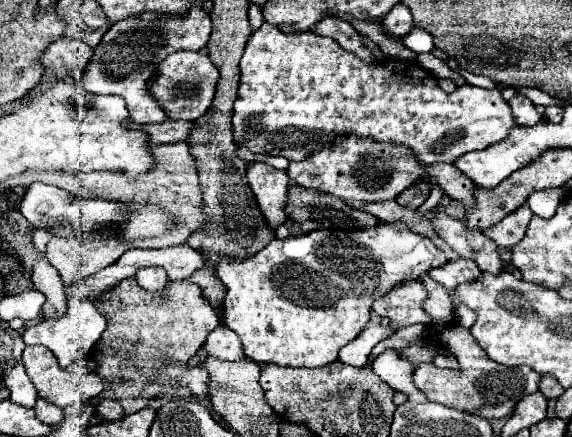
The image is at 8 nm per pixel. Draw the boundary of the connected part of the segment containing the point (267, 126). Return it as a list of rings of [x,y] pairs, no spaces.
[[[264,23],[252,33],[242,61],[242,81],[238,99],[234,101],[232,131],[234,143],[246,147],[252,153],[282,155],[288,161],[300,161],[304,155],[312,155],[342,135],[354,133],[360,137],[372,137],[376,141],[392,141],[408,145],[414,155],[428,165],[454,163],[470,151],[480,151],[492,143],[504,139],[512,129],[514,119],[508,103],[498,89],[480,89],[474,85],[462,85],[454,93],[440,91],[436,77],[420,67],[418,61],[388,61],[380,65],[366,65],[350,51],[344,51],[334,39],[316,33],[282,33],[276,25]]]

